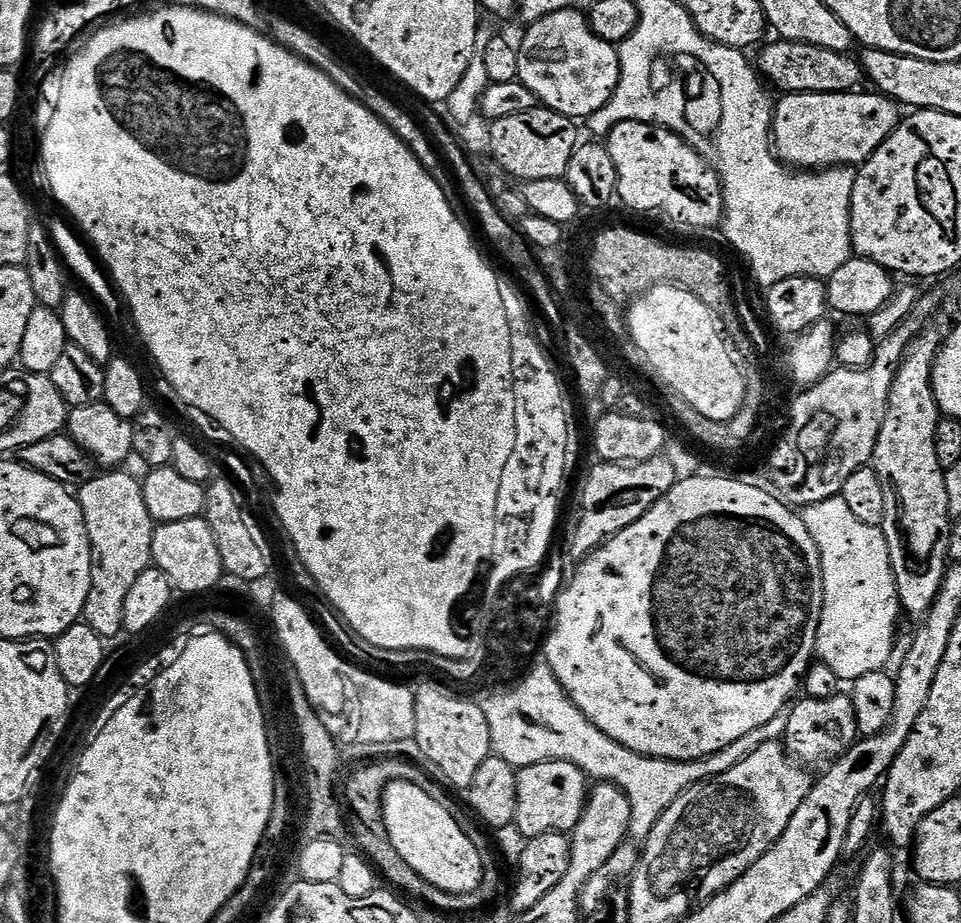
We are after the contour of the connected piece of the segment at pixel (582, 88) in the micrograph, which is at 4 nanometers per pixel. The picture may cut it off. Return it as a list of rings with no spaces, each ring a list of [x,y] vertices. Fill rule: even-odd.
[[[563,8],[531,21],[524,41],[518,44],[518,79],[527,86],[543,107],[563,116],[587,118],[610,102],[620,81],[620,53],[617,45],[597,36],[592,21],[580,8]]]

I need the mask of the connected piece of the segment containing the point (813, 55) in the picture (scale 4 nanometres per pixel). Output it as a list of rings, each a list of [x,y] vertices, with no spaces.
[[[779,38],[773,39],[773,41],[773,44],[765,43],[759,49],[761,52],[758,72],[773,89],[775,89],[774,87],[781,88],[779,90],[781,93],[855,92],[863,85],[860,83],[865,83],[864,68],[855,55],[834,50],[822,50],[822,46],[814,46],[806,42],[790,42]]]

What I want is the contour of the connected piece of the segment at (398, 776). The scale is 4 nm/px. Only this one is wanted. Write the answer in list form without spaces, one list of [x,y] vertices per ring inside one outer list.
[[[394,758],[394,760],[376,760],[373,764],[368,764],[365,768],[358,769],[348,780],[348,804],[352,807],[352,812],[356,815],[357,822],[374,839],[381,840],[381,842],[387,841],[388,839],[388,831],[384,825],[384,791],[386,790],[386,786],[390,786],[390,782],[398,782],[399,780],[414,782],[414,786],[422,786],[422,790],[426,790],[426,794],[430,794],[434,798],[434,802],[438,802],[438,806],[446,806],[446,810],[450,810],[450,814],[457,822],[462,825],[469,823],[469,809],[463,803],[460,805],[451,796],[453,793],[443,783],[437,782],[433,777],[429,776],[423,767],[401,758]]]

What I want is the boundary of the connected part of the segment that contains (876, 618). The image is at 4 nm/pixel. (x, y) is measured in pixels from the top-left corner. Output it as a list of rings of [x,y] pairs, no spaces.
[[[831,496],[822,502],[814,502],[802,510],[806,530],[820,551],[822,562],[822,618],[816,635],[815,655],[821,663],[830,666],[842,682],[854,682],[871,672],[887,669],[892,647],[896,644],[896,623],[902,620],[902,609],[894,574],[890,566],[888,543],[883,528],[866,526],[858,522],[842,497]]]

